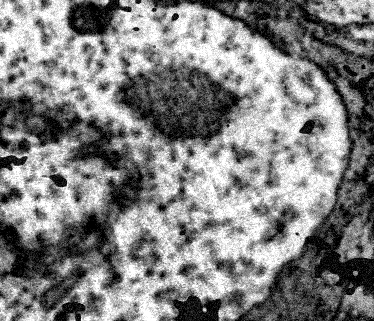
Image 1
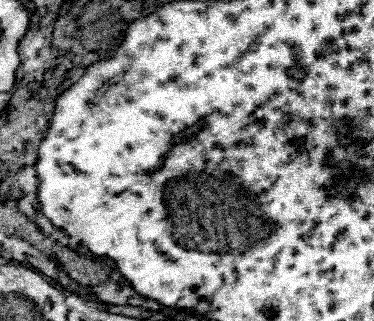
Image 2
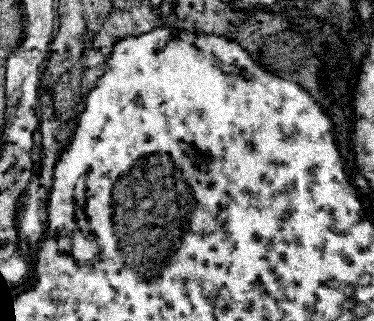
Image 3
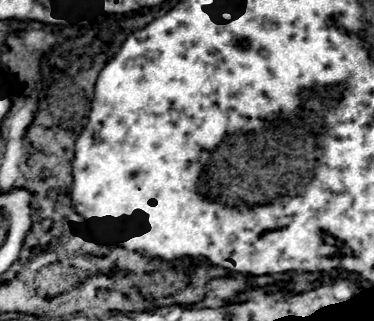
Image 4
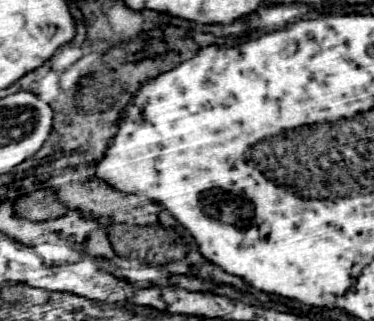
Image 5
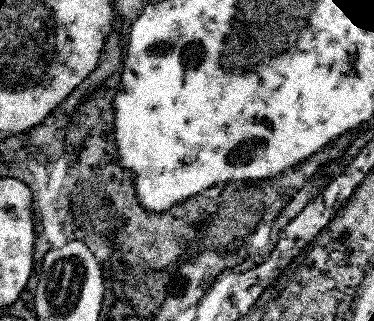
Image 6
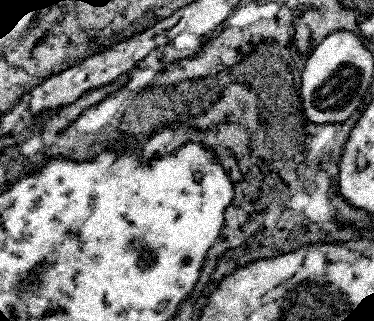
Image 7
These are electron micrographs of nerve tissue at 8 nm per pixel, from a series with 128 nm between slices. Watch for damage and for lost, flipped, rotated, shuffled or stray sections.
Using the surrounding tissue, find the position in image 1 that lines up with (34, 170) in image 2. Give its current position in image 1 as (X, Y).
(337, 129)

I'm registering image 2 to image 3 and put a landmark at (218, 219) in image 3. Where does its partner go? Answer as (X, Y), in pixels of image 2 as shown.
(251, 142)

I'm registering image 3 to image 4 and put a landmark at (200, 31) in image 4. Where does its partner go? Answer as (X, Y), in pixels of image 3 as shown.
(310, 201)

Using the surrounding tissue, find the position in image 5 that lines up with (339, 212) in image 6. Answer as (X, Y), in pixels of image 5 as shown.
(223, 317)

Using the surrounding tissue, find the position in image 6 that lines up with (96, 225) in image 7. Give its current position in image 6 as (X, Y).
(254, 71)

